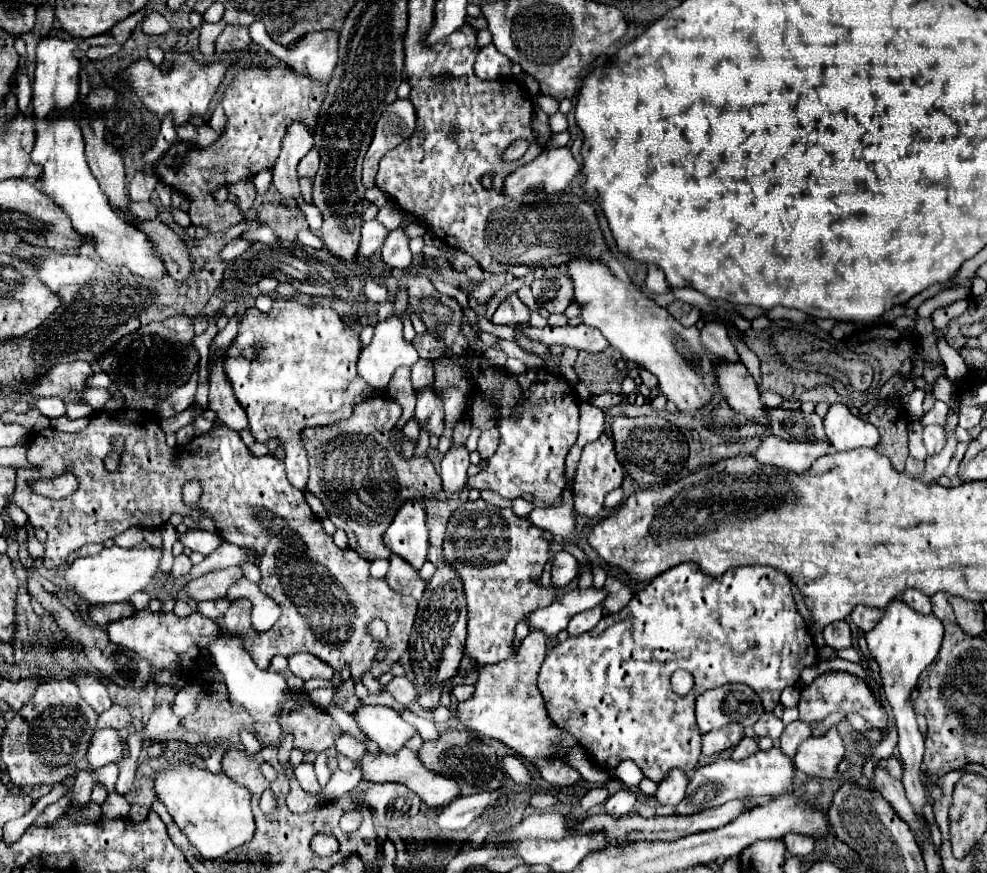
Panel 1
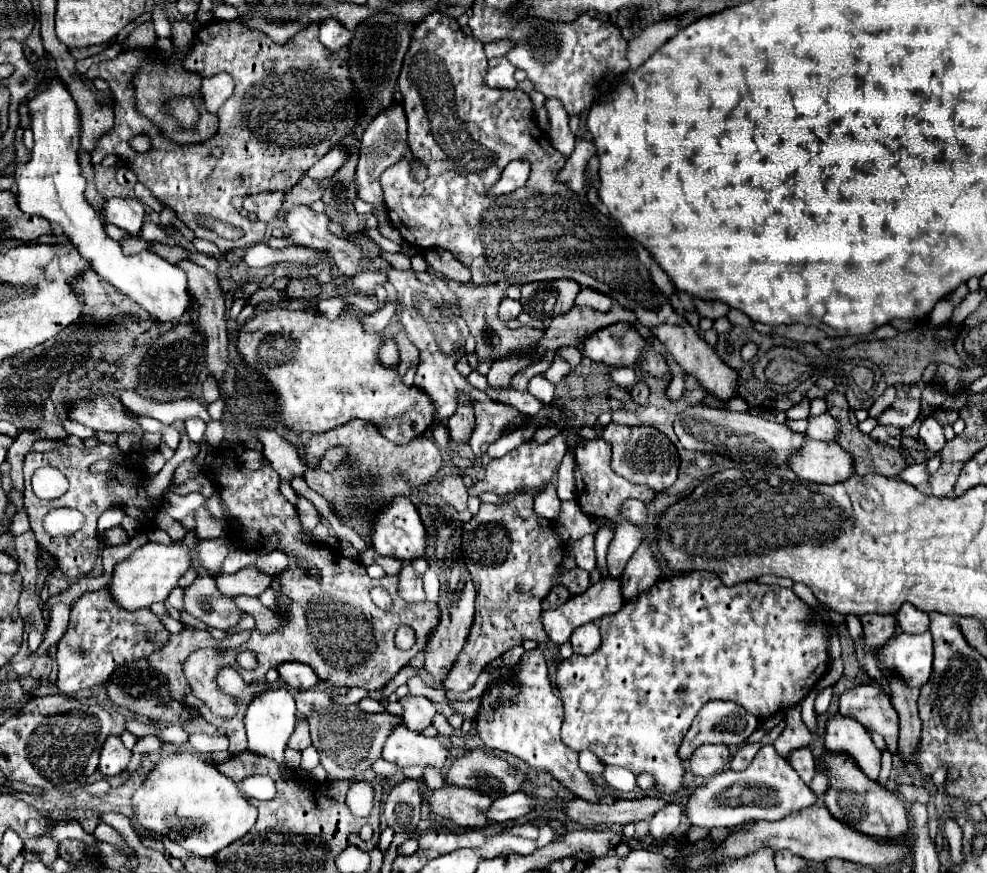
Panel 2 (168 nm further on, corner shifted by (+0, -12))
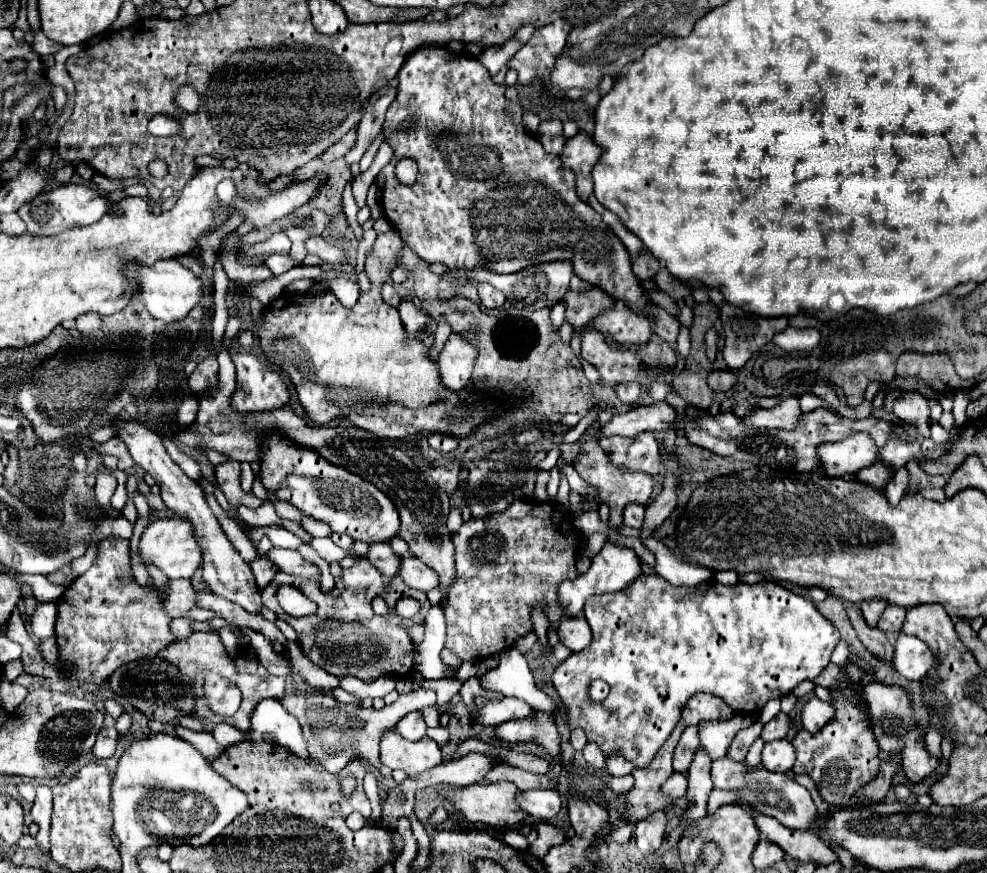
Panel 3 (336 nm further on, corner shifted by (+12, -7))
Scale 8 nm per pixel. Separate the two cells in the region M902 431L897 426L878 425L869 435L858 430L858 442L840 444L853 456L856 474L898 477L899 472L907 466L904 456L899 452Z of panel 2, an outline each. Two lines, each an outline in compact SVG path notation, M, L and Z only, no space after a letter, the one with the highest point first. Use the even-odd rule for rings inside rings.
M878 425L869 433L872 439L884 443L895 448L900 447L900 440L902 440L903 429L897 428L897 426L883 426Z
M858 430L858 442L840 442L842 448L853 456L855 473L880 474L898 477L907 466L904 456L895 448L875 441Z

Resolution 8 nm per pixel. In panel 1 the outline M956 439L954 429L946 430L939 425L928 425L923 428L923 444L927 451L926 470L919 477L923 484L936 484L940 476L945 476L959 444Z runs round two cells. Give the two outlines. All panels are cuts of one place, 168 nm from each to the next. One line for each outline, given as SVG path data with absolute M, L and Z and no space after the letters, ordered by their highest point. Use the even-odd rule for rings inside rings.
M928 425L923 428L923 444L927 457L936 456L944 449L946 428L939 425Z
M954 429L946 430L946 443L944 449L936 456L927 457L925 461L924 473L919 477L923 484L931 485L938 482L940 476L945 476L948 465L954 458L954 453L959 441L956 440Z

